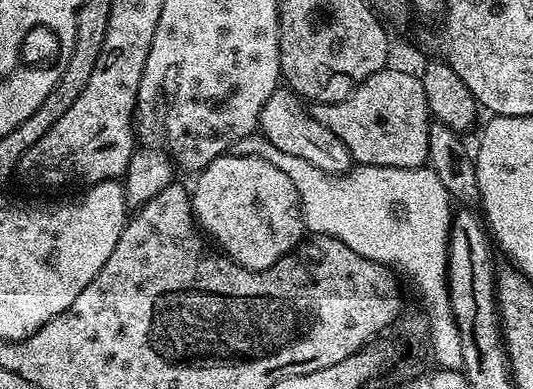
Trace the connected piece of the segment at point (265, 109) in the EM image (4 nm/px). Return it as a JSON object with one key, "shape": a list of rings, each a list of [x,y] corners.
{"shape":[[[289,87],[275,88],[274,93],[264,102],[260,110],[258,128],[261,135],[266,136],[272,146],[276,146],[276,150],[284,150],[284,154],[293,154],[295,158],[304,158],[312,162],[312,166],[325,172],[341,174],[351,167],[348,146],[344,146],[344,142],[340,142],[340,138],[336,138],[336,134],[332,134],[328,126],[320,123],[298,93],[290,91]]]}

